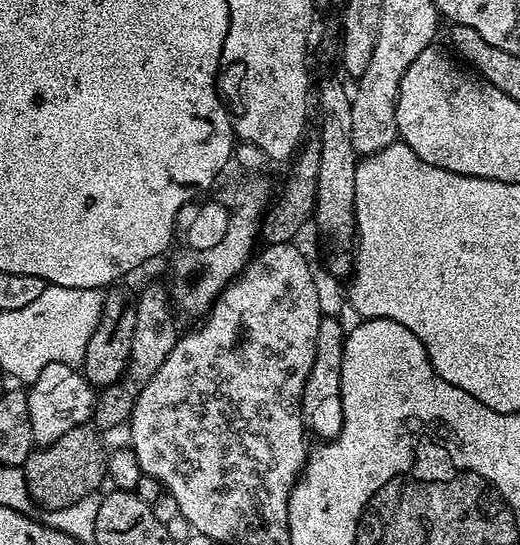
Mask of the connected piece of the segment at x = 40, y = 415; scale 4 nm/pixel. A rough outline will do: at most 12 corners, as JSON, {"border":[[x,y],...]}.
{"border":[[52,362],[27,390],[37,446],[93,416],[95,388]]}

